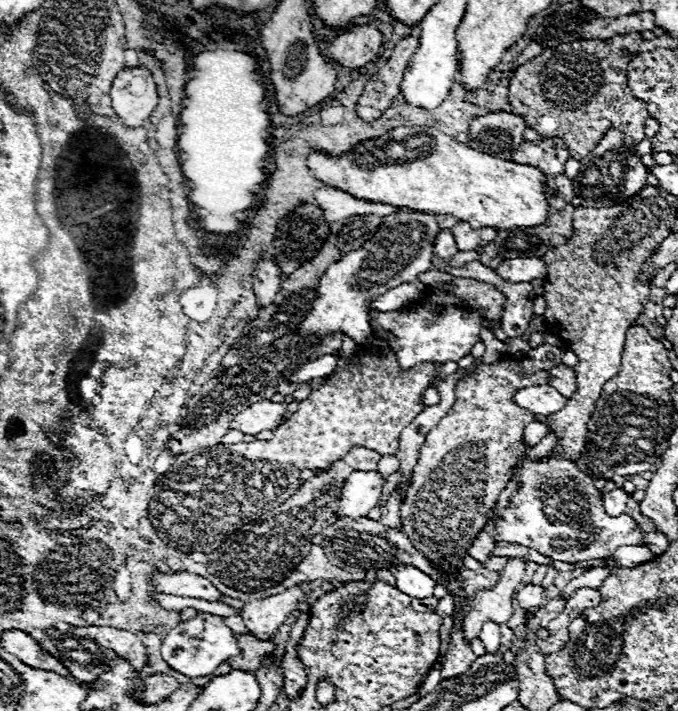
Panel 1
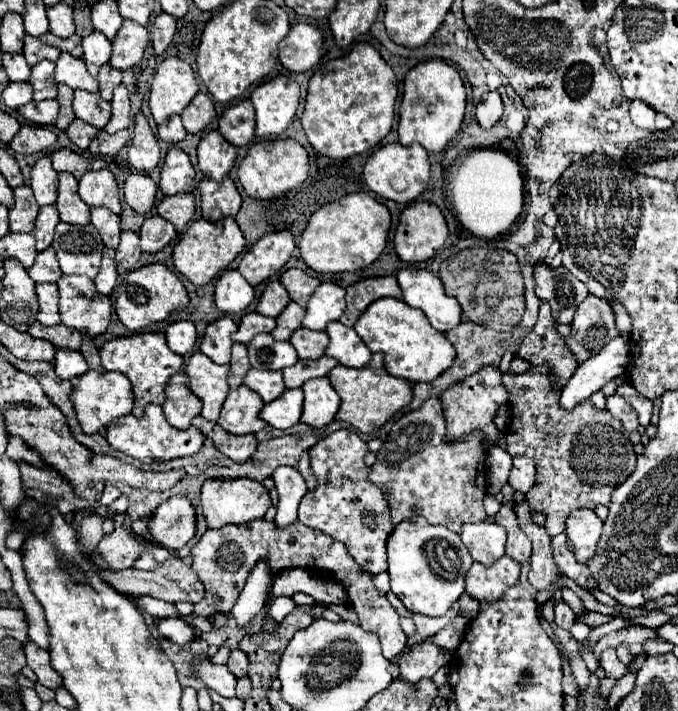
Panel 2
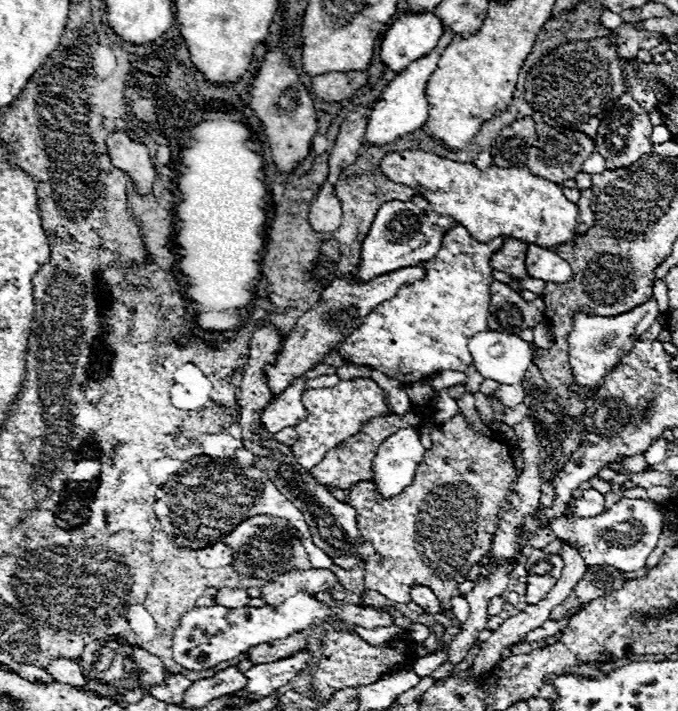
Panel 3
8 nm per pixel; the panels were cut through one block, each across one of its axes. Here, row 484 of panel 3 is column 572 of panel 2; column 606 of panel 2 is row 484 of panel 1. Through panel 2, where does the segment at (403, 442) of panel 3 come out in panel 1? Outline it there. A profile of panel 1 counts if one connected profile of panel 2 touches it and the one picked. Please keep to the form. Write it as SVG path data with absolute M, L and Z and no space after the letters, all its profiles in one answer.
M356 470L348 476L342 488L342 500L338 504L338 518L364 518L372 508L376 508L382 494L384 478L378 472Z

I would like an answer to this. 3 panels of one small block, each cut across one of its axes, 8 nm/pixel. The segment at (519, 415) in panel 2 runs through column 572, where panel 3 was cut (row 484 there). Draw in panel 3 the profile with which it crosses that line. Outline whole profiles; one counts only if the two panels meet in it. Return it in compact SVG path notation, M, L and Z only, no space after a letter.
M458 412L456 416L434 428L430 434L432 448L424 452L424 458L416 468L412 484L406 486L404 492L400 492L398 496L380 500L374 492L372 482L354 484L348 490L348 504L356 508L358 530L362 534L362 540L372 542L376 550L376 554L366 560L364 582L368 590L376 590L394 602L406 604L410 602L412 584L428 584L428 588L436 592L442 604L442 614L448 618L454 616L450 600L454 596L462 596L458 590L460 582L466 582L466 574L470 572L470 568L488 554L492 536L498 526L500 504L504 502L504 496L512 480L516 480L516 468L510 446L498 440L498 430L492 424L484 422L484 426L486 434L474 432L472 426L466 422L464 414Z

